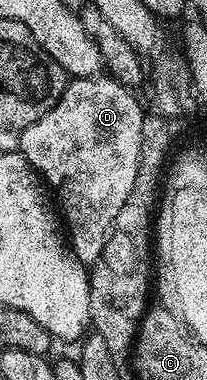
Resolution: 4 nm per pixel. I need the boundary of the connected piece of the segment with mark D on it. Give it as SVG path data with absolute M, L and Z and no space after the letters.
M110 76L72 77L57 104L19 134L18 153L49 187L57 206L59 201L70 248L88 268L101 256L113 220L137 180L145 110L131 94Z

